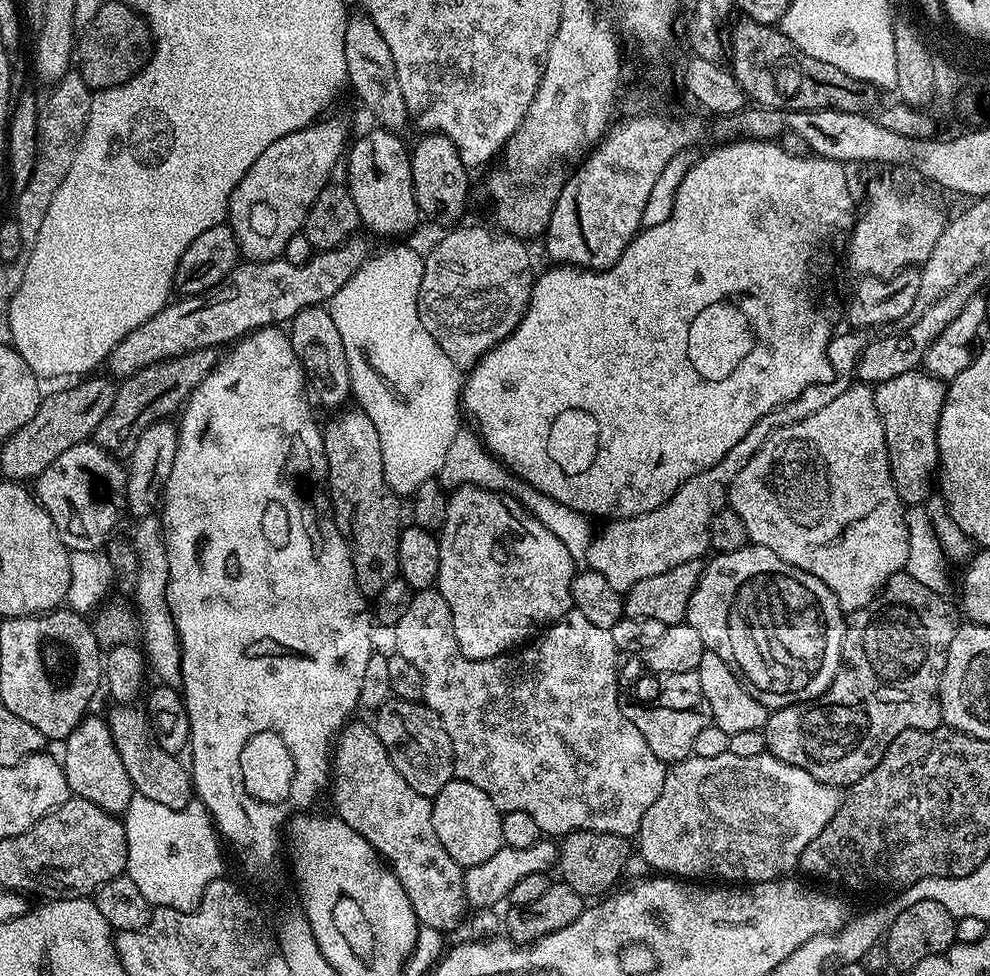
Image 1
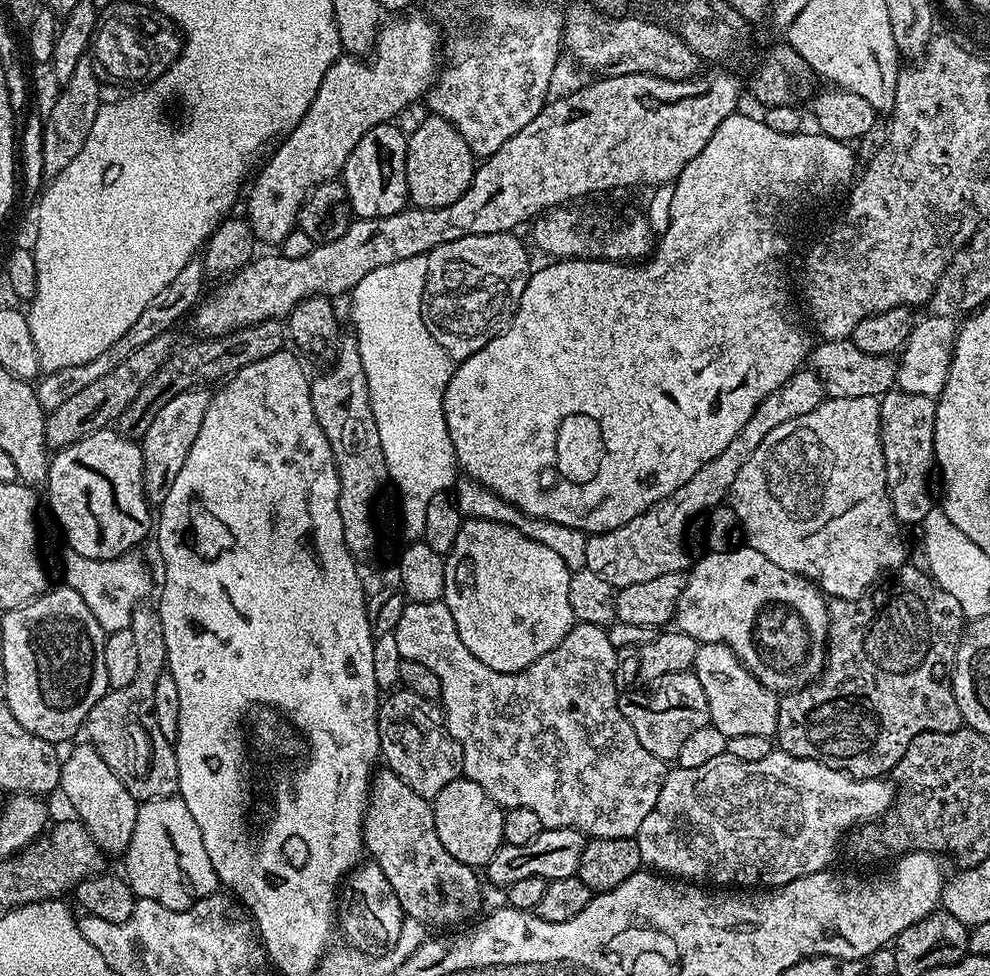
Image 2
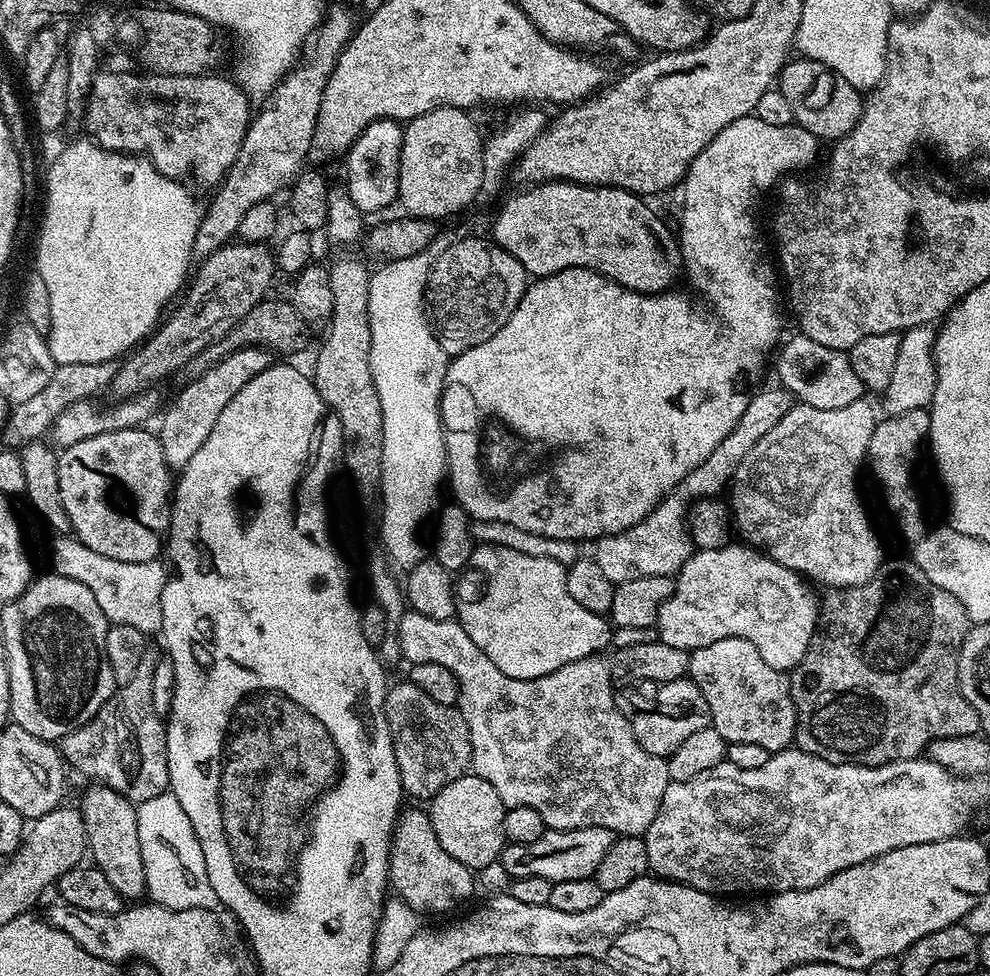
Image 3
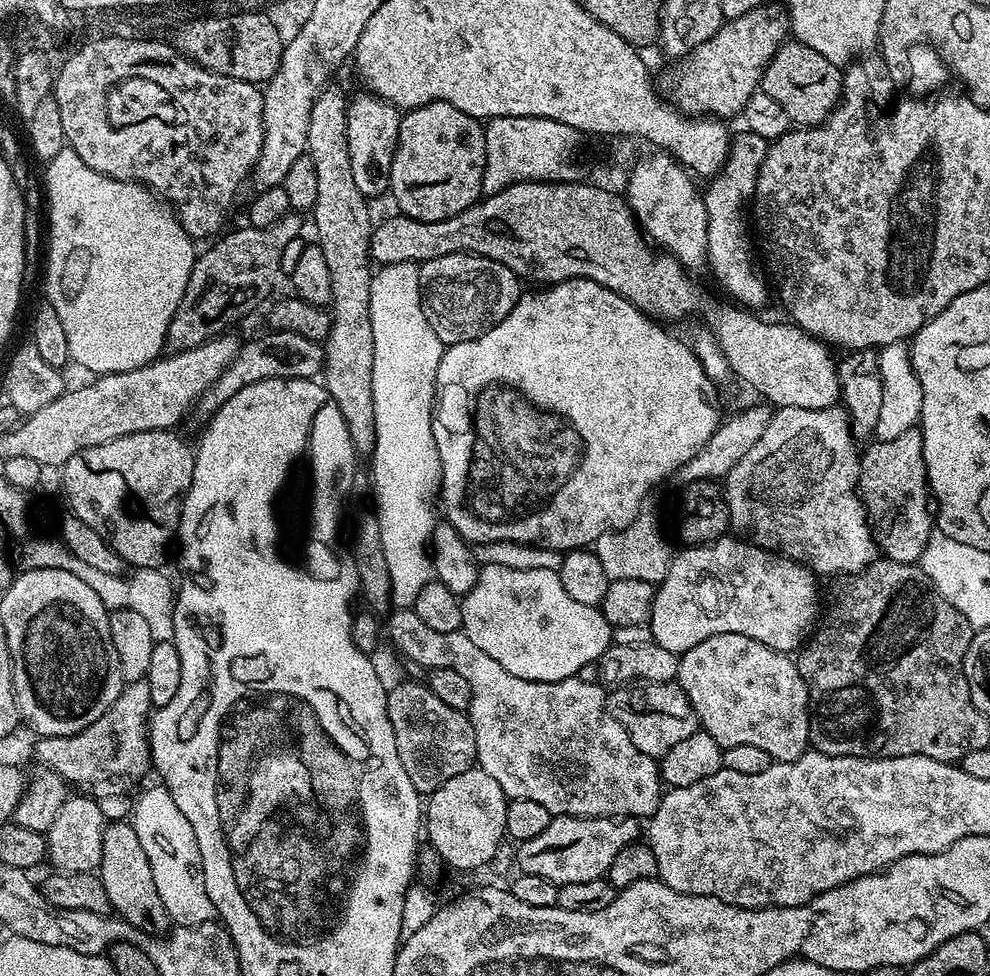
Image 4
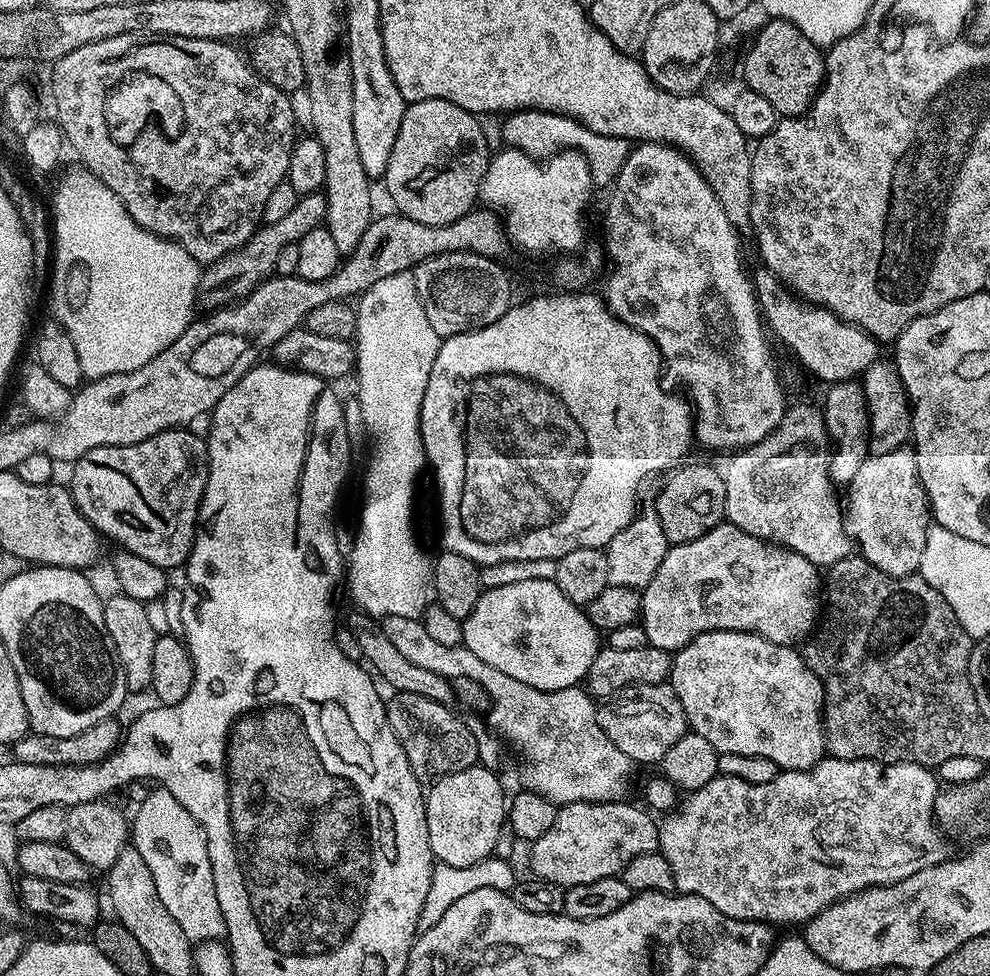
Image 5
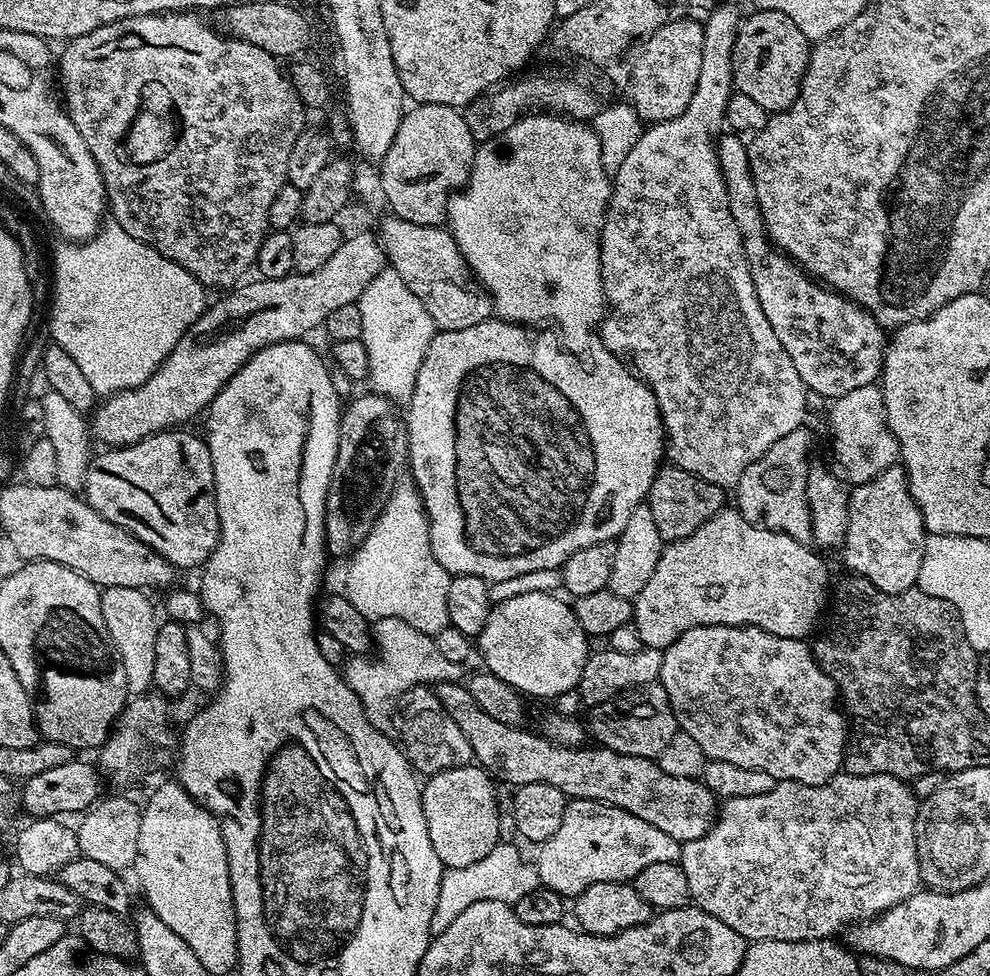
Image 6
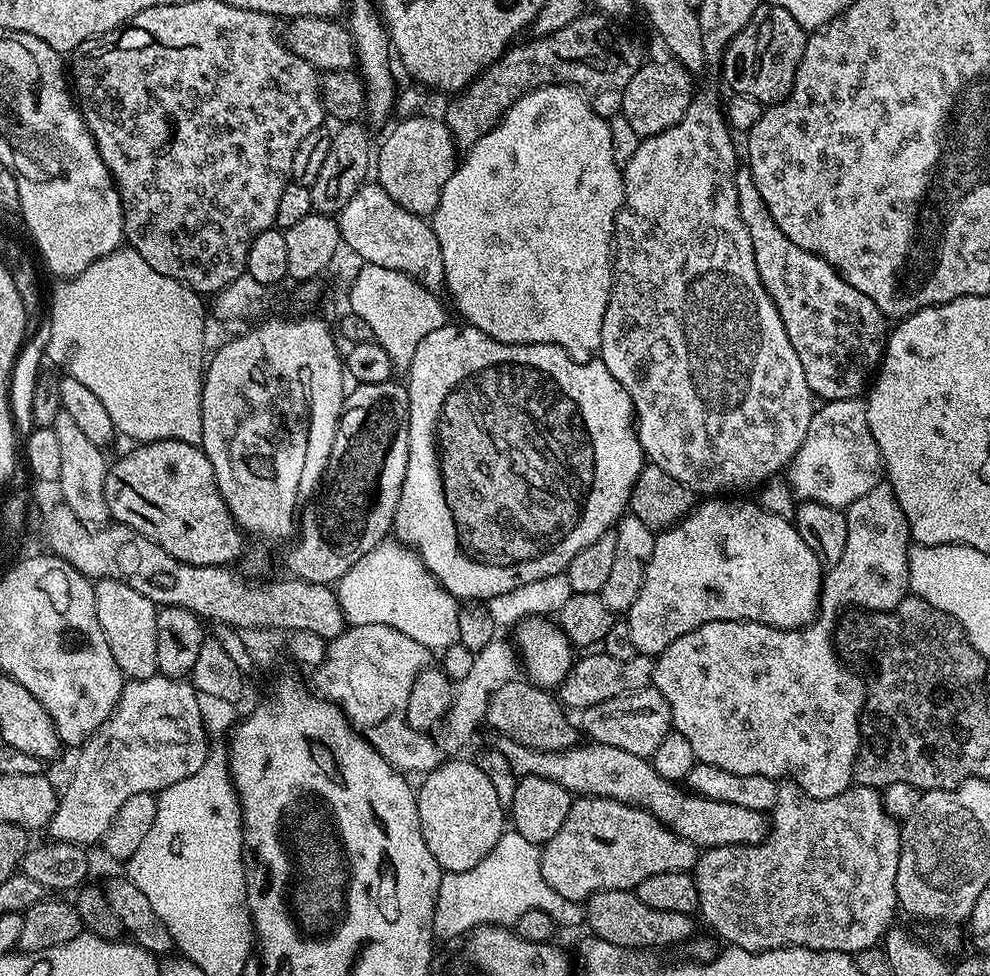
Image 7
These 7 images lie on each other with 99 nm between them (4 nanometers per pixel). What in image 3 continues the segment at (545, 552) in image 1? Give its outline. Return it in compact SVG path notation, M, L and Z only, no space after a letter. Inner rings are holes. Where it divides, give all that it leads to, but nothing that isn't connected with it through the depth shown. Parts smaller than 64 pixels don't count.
M477 543L472 549L468 565L463 572L459 573L456 585L456 615L455 619L459 620L460 625L466 630L466 634L470 634L471 641L478 646L478 650L482 650L482 654L486 654L486 658L490 658L490 662L494 662L494 666L498 666L498 670L502 670L502 674L509 675L510 678L516 679L536 679L542 678L546 674L550 674L554 670L558 670L562 666L566 666L570 662L576 662L587 656L595 656L603 653L609 647L612 639L613 629L610 627L609 621L604 616L594 614L590 610L584 609L580 603L574 602L570 590L566 590L566 574L567 567L558 562L554 562L554 558L530 558L530 554L521 554L518 550L506 550L506 546L494 546L493 544Z

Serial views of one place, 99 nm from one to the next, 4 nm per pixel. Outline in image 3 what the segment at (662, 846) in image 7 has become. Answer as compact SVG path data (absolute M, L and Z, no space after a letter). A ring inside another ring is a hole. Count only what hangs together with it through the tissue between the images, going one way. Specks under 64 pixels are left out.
M575 828L553 832L546 830L538 842L529 844L505 843L499 862L511 878L530 878L541 876L550 881L577 880L595 877L598 862L602 862L606 850L610 850L614 833L605 828Z

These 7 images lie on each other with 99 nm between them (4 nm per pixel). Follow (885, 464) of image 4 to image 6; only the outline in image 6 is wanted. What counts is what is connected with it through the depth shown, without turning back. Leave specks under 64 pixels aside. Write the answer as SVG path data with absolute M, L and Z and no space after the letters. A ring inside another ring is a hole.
M899 463L849 491L848 525L842 545L849 573L866 578L886 594L917 587L925 539L924 519L908 489L908 476Z

